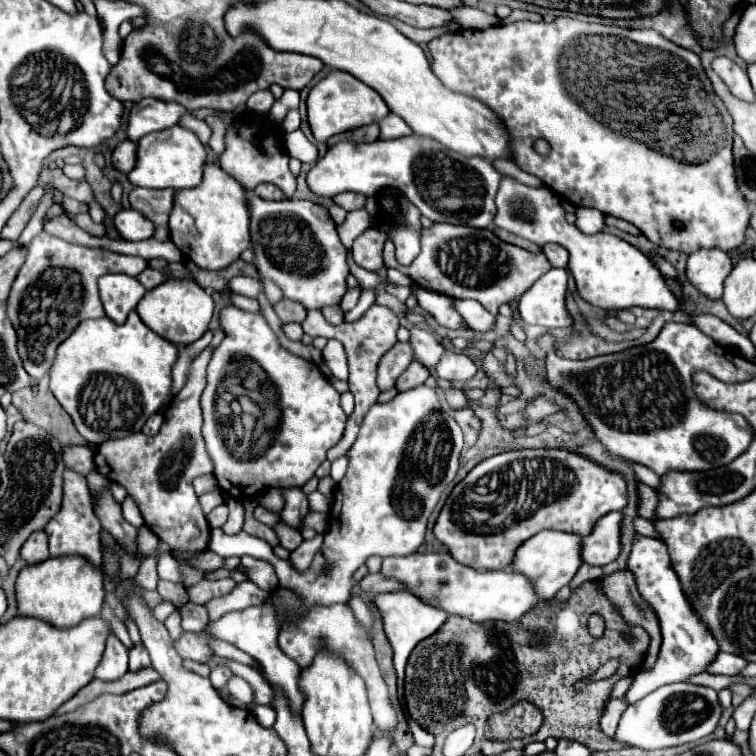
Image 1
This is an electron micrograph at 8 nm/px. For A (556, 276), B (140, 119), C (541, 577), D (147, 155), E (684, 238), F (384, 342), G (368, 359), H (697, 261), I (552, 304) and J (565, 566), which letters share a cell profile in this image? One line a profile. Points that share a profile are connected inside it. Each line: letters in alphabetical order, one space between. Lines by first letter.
A I
B
C J
D
E
F G
H

